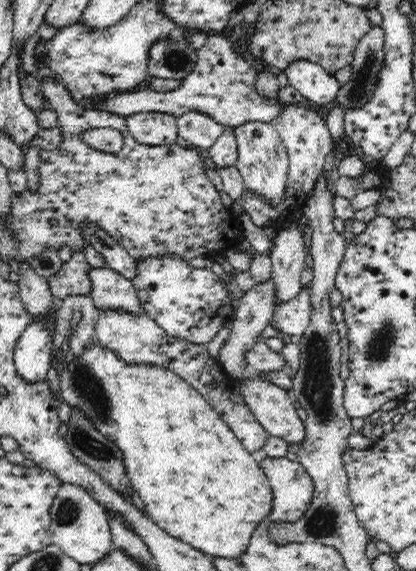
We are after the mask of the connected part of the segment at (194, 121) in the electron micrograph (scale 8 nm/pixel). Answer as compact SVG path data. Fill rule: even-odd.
M189 112L189 114L178 118L178 121L180 141L198 150L211 148L226 129L209 116L204 116L199 112Z

